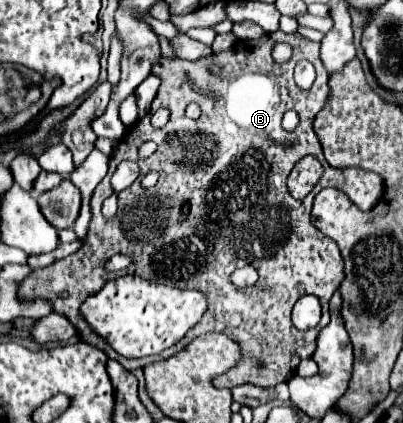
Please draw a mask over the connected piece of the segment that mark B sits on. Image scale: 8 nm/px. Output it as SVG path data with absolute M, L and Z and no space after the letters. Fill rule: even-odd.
M278 30L274 34L264 34L260 40L246 40L246 44L242 44L244 42L238 42L226 52L210 54L194 62L160 56L160 60L152 66L152 74L162 80L152 102L152 110L170 108L170 122L156 130L150 126L150 112L120 140L118 152L110 158L106 178L92 192L92 220L84 244L72 256L66 256L46 268L32 270L18 286L20 300L50 300L54 312L66 316L74 324L82 342L100 348L110 360L120 362L126 370L136 370L156 360L166 360L183 350L188 342L200 334L224 332L242 346L244 360L234 370L218 376L214 386L234 388L254 384L260 388L270 388L280 382L288 382L296 374L296 366L314 354L316 338L330 322L328 300L344 280L344 262L338 244L326 238L310 222L310 206L314 196L322 188L335 187L346 192L362 211L373 208L382 196L384 184L378 174L358 168L334 170L324 160L318 136L312 130L314 116L326 104L330 94L330 88L326 86L328 72L318 54L320 42L310 42L300 34L284 34ZM276 42L288 42L294 48L292 60L284 66L276 64L270 56ZM214 58L222 58L222 78L208 72L208 64L212 64ZM304 58L316 68L316 80L310 90L298 88L292 76L294 64ZM182 72L190 72L190 78L194 78L198 86L210 88L222 94L222 98L210 100L192 92L182 80ZM190 102L196 102L202 110L198 120L190 120L184 114L184 108ZM290 108L294 108L300 118L294 132L286 132L282 128L282 116ZM170 132L180 136L176 144L166 144L166 136ZM146 140L154 140L158 150L148 158L140 158L138 146ZM282 140L290 140L292 146L282 148ZM304 154L314 156L324 166L324 174L304 200L294 200L288 192L286 178L294 168L294 162L304 158ZM122 160L136 162L140 166L140 178L130 188L116 194L118 212L114 218L106 220L100 208L102 202L114 194L110 178ZM150 170L156 170L160 178L152 190L142 190L140 182ZM184 202L190 204L188 216L182 214ZM114 254L130 256L130 268L122 272L106 272L104 262ZM246 264L254 266L260 278L252 288L238 288L230 282L230 274ZM124 274L136 274L168 286L202 290L210 302L208 312L198 326L190 329L190 334L186 334L181 344L150 358L122 358L120 354L114 354L114 350L110 350L110 346L98 338L86 326L86 322L82 322L78 308L110 278ZM62 290L68 290L68 300L58 298ZM304 294L314 294L322 304L320 326L308 332L300 332L290 320L296 300Z

